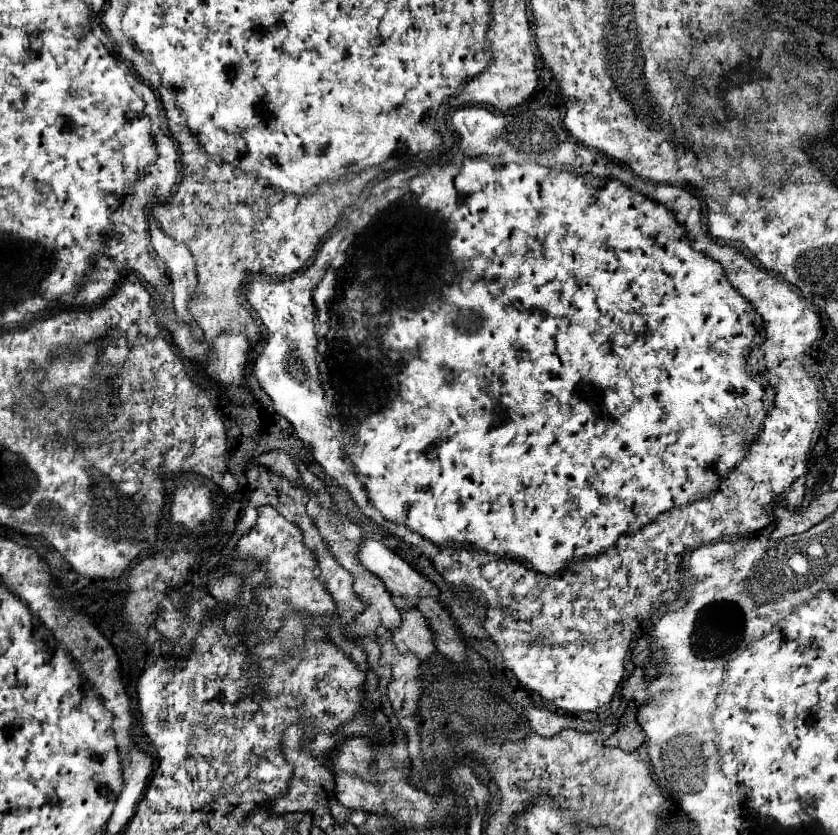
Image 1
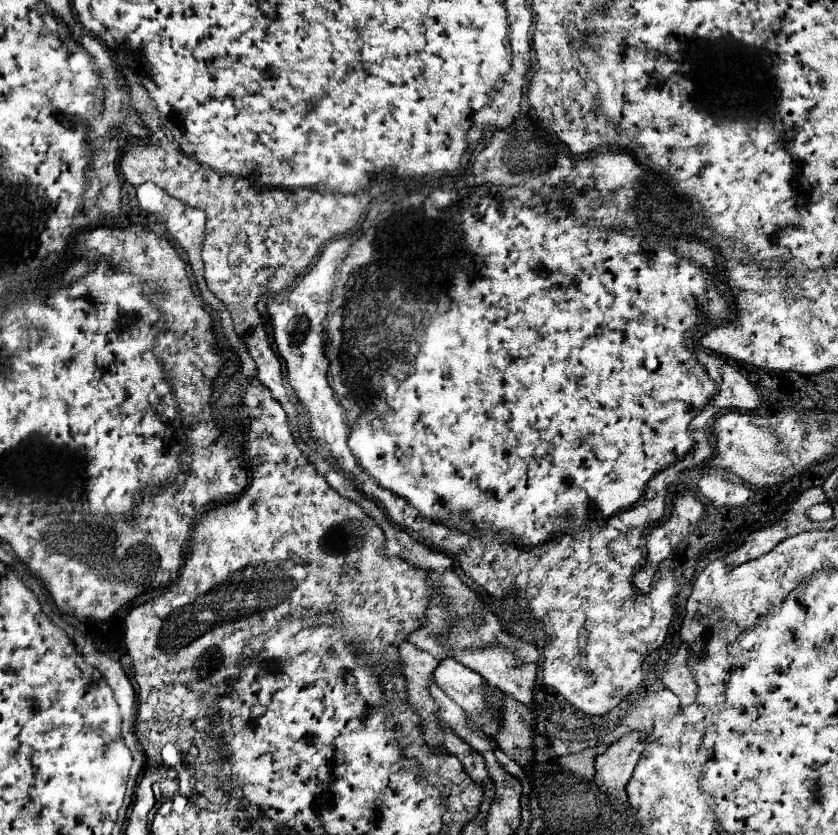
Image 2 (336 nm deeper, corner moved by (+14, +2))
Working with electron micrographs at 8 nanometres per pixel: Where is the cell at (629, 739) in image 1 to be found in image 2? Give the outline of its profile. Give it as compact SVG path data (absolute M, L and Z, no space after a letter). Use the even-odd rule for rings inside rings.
M636 730L610 744L604 754L596 756L596 784L610 796L620 796L638 764L644 746L646 742Z

